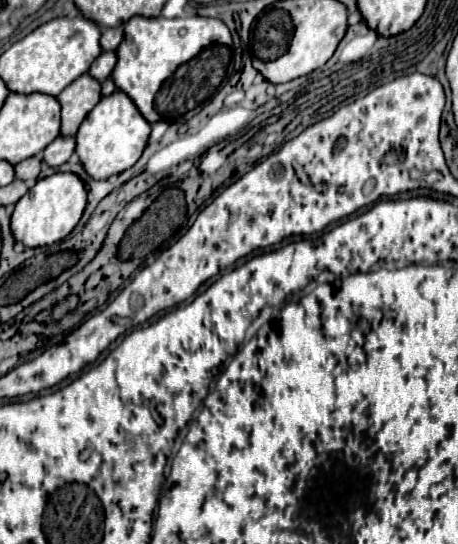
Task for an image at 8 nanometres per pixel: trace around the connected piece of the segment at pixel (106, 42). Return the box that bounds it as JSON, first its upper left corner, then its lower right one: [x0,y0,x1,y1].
[101,27,123,51]

